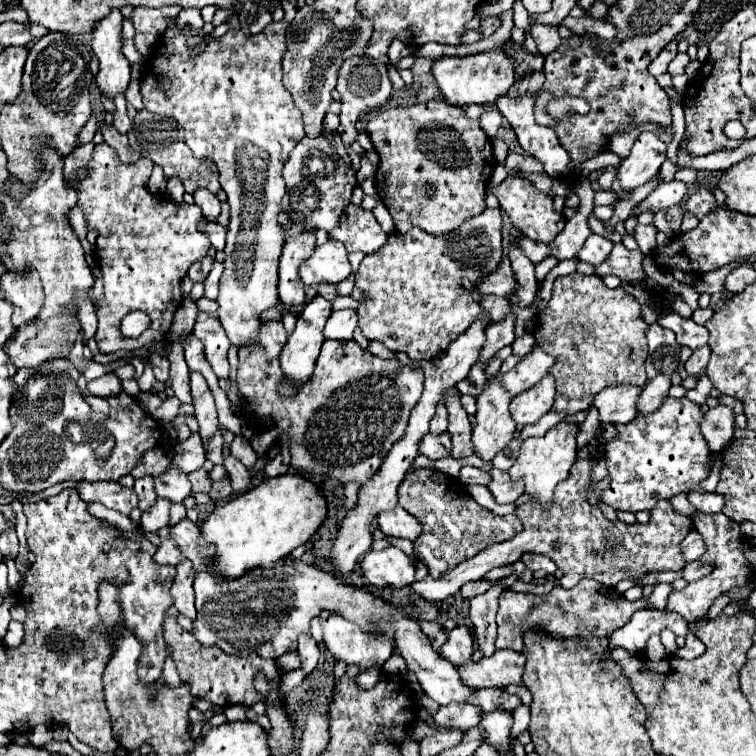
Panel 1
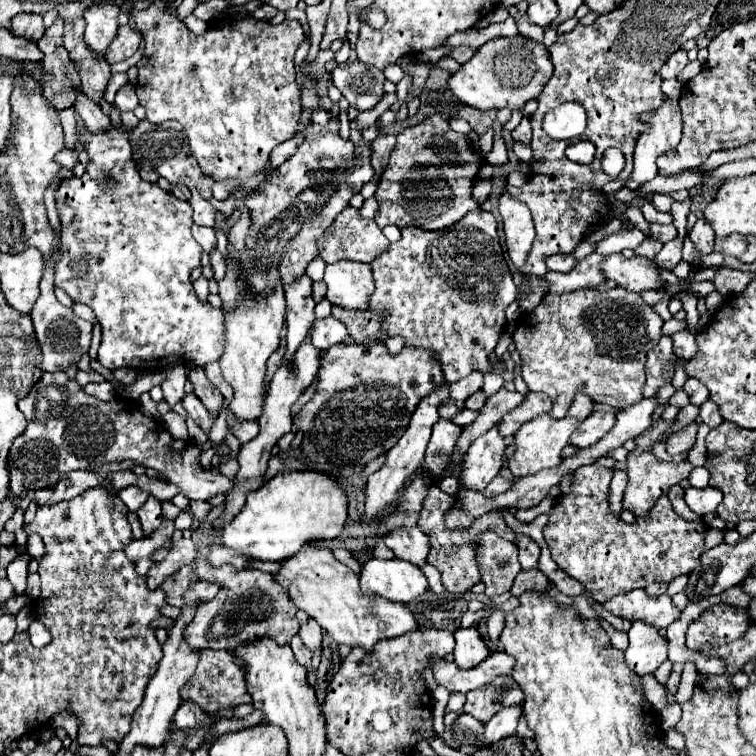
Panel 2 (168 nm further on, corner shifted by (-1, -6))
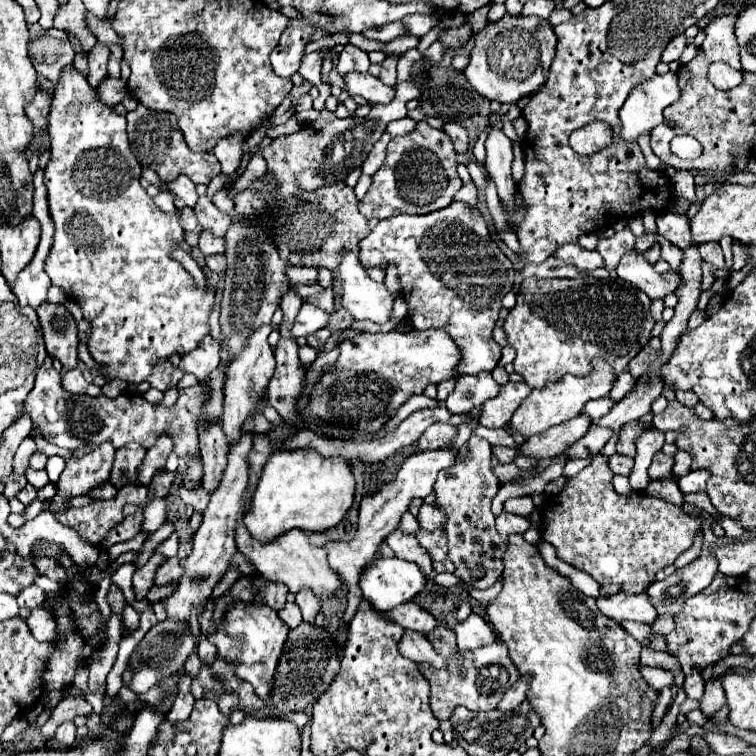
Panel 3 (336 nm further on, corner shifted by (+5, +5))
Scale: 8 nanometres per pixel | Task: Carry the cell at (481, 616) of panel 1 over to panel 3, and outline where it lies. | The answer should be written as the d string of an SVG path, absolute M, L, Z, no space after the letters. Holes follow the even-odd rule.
M471 436L469 438L469 454L471 458L467 462L455 462L451 468L441 470L437 476L437 482L433 486L435 492L435 504L445 512L445 532L447 532L447 546L449 546L449 558L455 564L455 576L469 584L469 586L493 586L503 572L503 554L505 554L505 540L495 530L495 516L491 512L491 500L499 490L499 480L491 470L491 444L483 438Z

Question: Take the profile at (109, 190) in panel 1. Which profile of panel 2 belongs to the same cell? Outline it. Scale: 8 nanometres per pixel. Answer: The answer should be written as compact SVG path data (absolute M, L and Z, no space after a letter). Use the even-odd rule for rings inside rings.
M113 127L113 131L109 131L107 135L91 135L89 131L83 131L81 141L85 141L85 149L89 153L89 165L83 173L83 177L79 179L63 179L57 191L57 209L59 209L59 217L61 217L61 245L63 245L63 257L57 263L55 269L55 285L61 287L73 301L77 303L85 303L93 309L97 321L101 323L103 329L103 339L101 339L101 347L99 347L99 357L97 361L107 367L107 369L119 369L119 367L133 367L137 371L153 371L157 369L165 369L171 363L177 361L193 361L197 367L205 367L207 363L213 363L219 359L219 355L223 353L223 309L215 309L209 303L201 303L193 291L193 285L189 281L189 273L201 265L201 245L191 237L191 225L193 225L193 209L187 201L181 201L177 197L173 197L171 193L159 189L157 183L149 183L143 181L139 177L137 165L133 163L131 157L131 145L129 145L129 137L123 129ZM81 255L89 255L89 271L85 277L75 279L73 271L69 267L69 263Z

